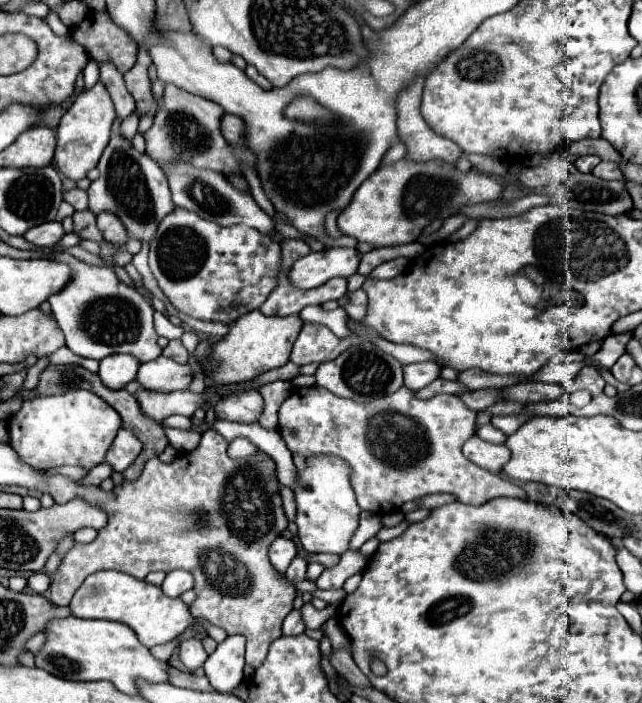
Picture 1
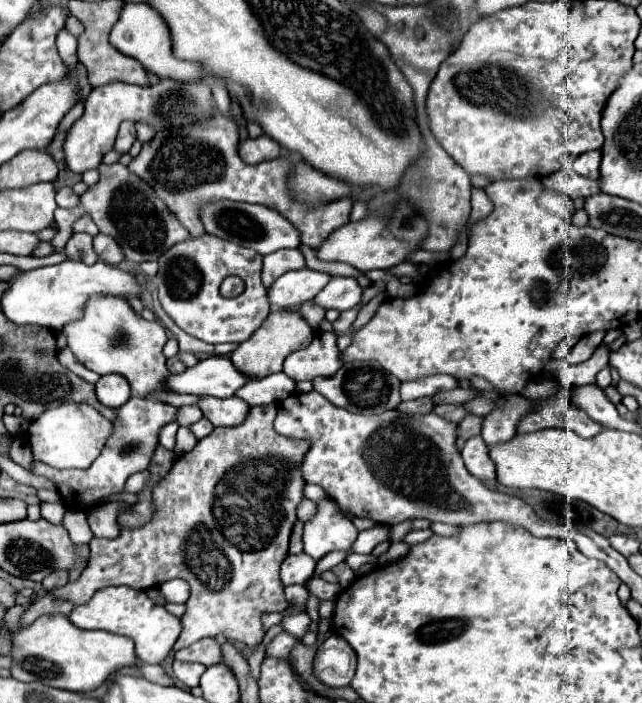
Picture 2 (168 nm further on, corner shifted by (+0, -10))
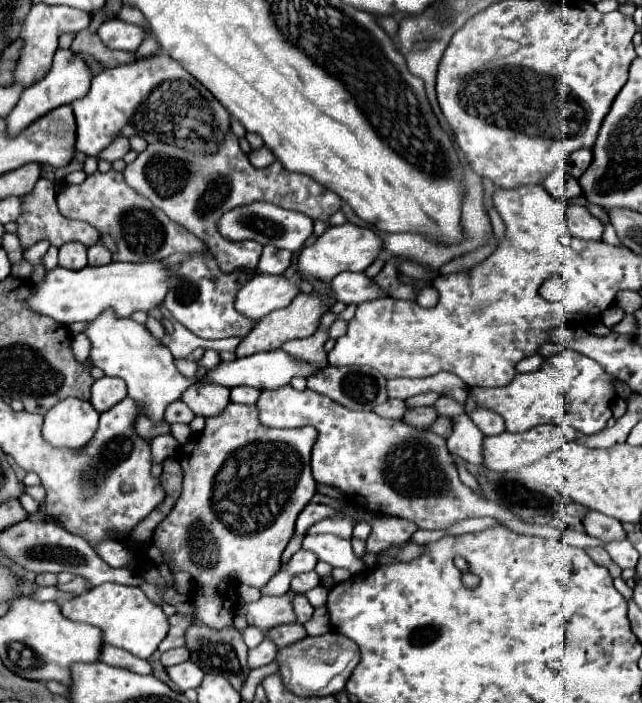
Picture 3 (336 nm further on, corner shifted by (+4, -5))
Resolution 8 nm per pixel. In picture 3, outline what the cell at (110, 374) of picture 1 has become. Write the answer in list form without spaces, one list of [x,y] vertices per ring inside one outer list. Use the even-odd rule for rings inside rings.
[[[103,376],[95,380],[91,388],[91,404],[97,412],[107,412],[115,404],[119,404],[123,398],[127,398],[127,386],[121,378]]]

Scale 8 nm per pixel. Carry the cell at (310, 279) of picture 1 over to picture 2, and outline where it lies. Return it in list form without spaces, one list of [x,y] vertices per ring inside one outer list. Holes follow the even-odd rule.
[[[303,267],[299,271],[287,271],[281,275],[267,291],[269,303],[273,307],[299,307],[311,301],[327,283],[331,281],[329,273],[313,271]]]

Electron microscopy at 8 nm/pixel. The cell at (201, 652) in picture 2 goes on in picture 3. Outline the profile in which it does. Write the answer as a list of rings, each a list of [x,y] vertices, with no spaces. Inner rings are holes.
[[[173,648],[173,650],[167,650],[167,652],[161,654],[161,664],[165,668],[175,666],[175,664],[181,664],[185,660],[189,660],[189,652],[185,648]]]

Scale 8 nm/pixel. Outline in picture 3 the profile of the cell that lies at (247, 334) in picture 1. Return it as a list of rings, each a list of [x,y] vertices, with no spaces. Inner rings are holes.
[[[313,290],[311,294],[297,294],[287,308],[281,308],[281,310],[275,310],[273,314],[267,314],[261,322],[257,322],[257,326],[253,326],[253,330],[237,346],[237,356],[243,358],[243,356],[257,354],[257,352],[269,352],[269,350],[281,348],[281,344],[291,338],[311,336],[319,328],[321,316],[325,312],[329,312],[329,308],[331,306],[323,302],[323,296],[319,290]]]

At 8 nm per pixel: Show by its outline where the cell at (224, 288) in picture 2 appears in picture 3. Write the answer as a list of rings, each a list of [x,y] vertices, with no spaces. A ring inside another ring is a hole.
[[[231,132],[225,136],[221,150],[207,156],[179,152],[177,148],[159,142],[149,144],[135,162],[127,164],[123,176],[137,194],[151,200],[153,206],[163,210],[173,222],[201,238],[207,244],[209,252],[217,258],[217,264],[223,272],[233,272],[237,268],[257,268],[261,256],[259,242],[233,242],[219,234],[217,222],[227,210],[245,206],[249,202],[271,202],[285,210],[301,212],[311,220],[327,222],[329,216],[341,208],[341,198],[337,194],[325,190],[325,186],[313,182],[313,178],[305,174],[293,174],[285,170],[281,162],[273,162],[267,168],[251,166],[251,162],[239,148],[237,136]]]

